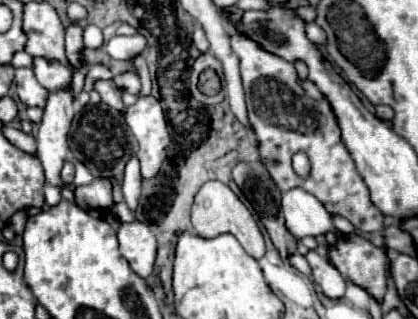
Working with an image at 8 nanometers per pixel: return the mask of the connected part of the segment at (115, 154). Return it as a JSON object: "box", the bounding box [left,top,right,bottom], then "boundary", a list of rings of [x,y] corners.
{"box":[68,103,138,203],"boundary":[[[106,103],[98,105],[86,105],[74,119],[70,135],[68,135],[68,147],[74,153],[74,157],[88,167],[88,171],[98,179],[106,177],[112,183],[114,189],[114,203],[120,203],[122,197],[122,177],[124,167],[130,157],[138,153],[138,141],[130,133],[122,111],[116,111],[108,107]]]}

